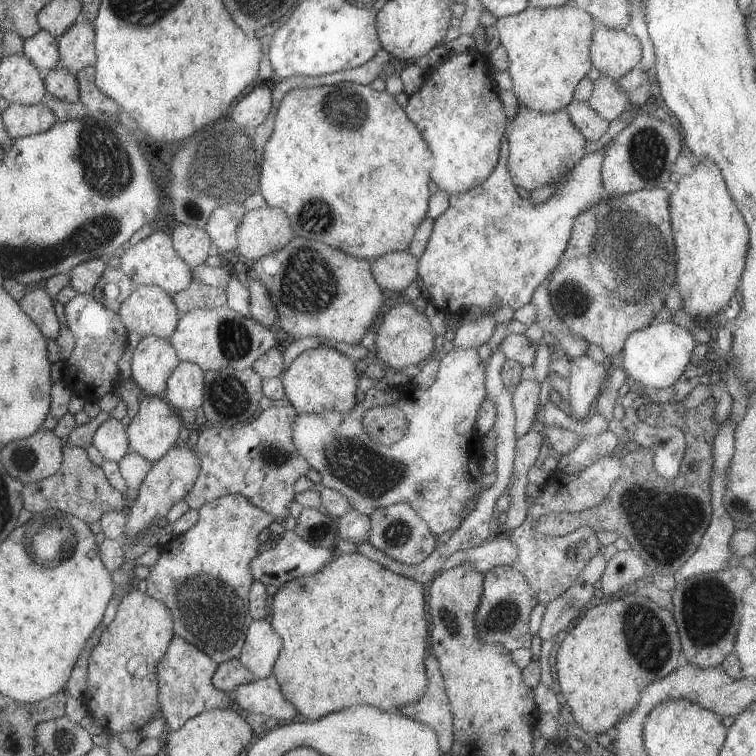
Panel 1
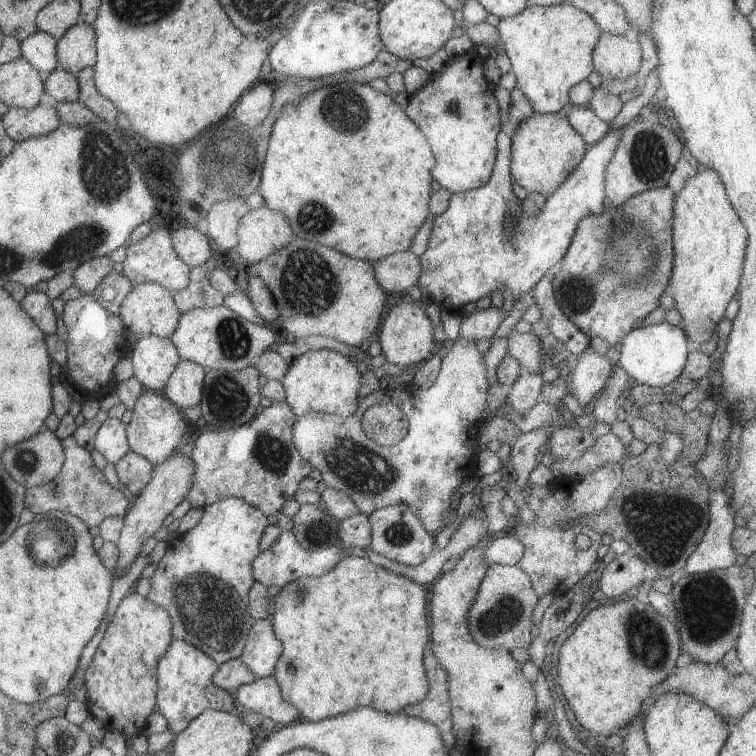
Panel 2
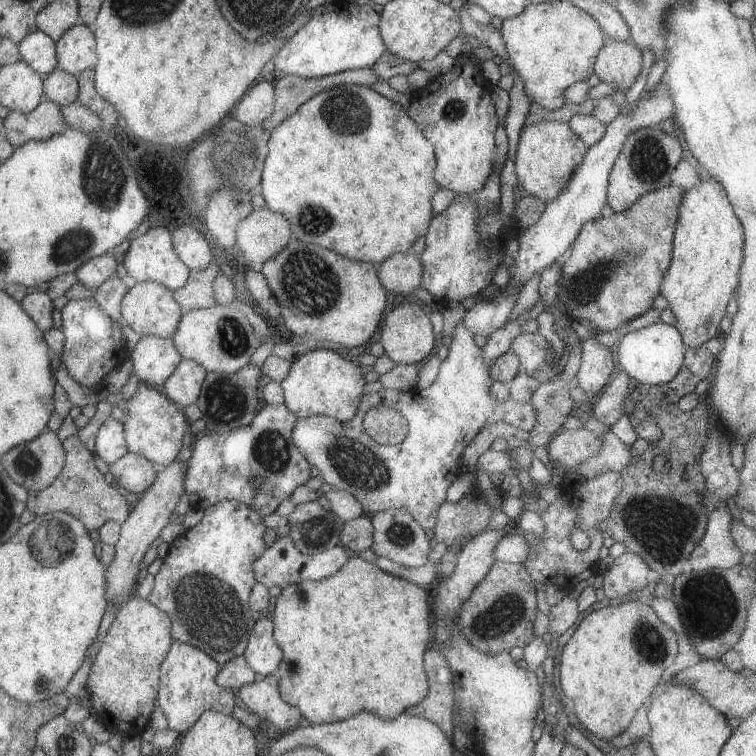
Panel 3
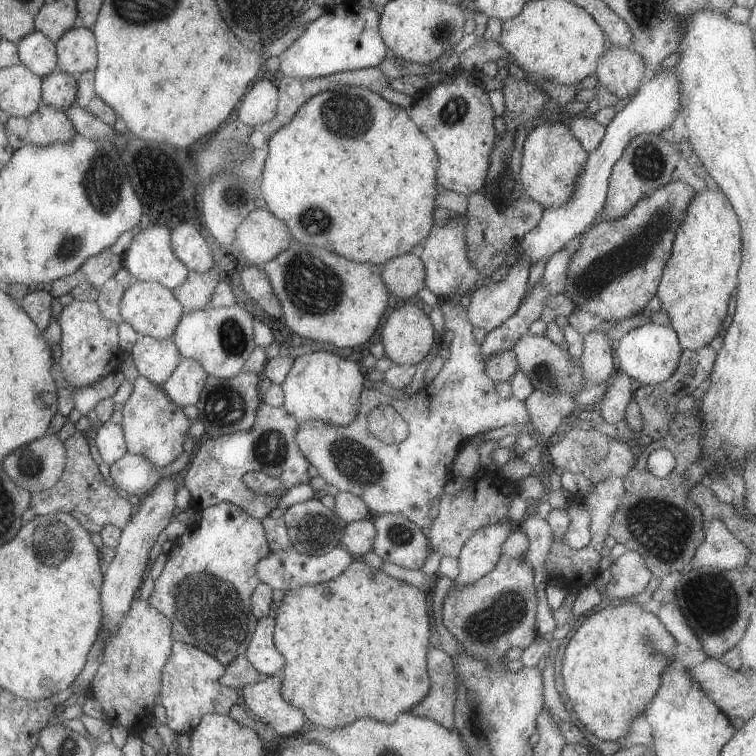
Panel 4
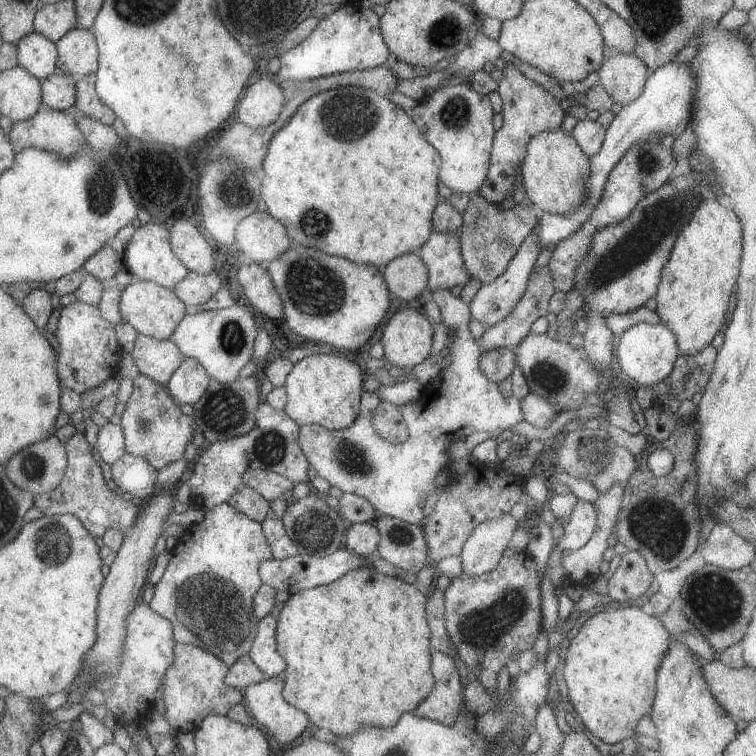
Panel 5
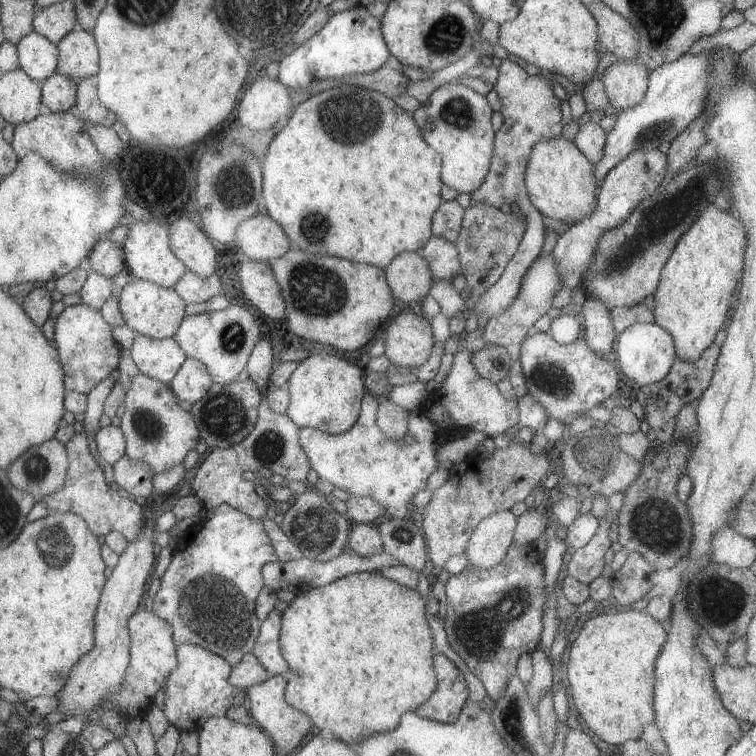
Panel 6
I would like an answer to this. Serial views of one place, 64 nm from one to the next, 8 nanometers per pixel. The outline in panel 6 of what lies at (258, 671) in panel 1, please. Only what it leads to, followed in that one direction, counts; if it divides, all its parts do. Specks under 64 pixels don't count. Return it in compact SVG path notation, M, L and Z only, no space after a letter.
M274 609L266 620L261 621L260 634L252 652L267 672L285 676L289 674L289 666L280 648L283 614Z

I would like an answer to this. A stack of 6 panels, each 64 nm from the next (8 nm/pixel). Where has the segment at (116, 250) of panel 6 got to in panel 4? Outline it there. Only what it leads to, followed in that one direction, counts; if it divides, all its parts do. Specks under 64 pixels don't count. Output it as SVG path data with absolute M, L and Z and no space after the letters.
M106 248L100 254L87 258L80 268L79 275L83 280L88 280L92 286L99 289L121 268L123 268L122 255L116 255L110 248Z

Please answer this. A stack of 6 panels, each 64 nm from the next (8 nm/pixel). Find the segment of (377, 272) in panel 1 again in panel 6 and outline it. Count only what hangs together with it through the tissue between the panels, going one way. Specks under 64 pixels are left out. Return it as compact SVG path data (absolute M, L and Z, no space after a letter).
M417 252L398 254L385 274L393 296L407 303L424 300L434 282L428 262Z

